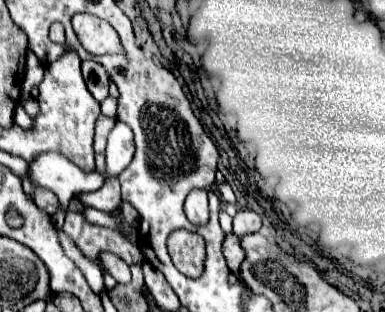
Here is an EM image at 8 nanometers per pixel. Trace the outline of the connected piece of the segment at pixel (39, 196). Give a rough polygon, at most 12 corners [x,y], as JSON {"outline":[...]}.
{"outline":[[34,189],[33,201],[50,216],[60,201],[48,189]]}

